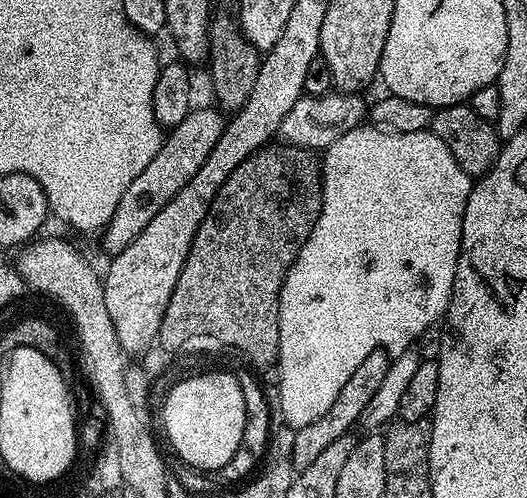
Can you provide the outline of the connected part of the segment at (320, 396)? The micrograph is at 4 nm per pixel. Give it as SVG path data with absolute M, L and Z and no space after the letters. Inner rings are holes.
M378 126L351 129L322 153L321 175L323 208L335 209L335 216L319 216L311 227L306 242L295 255L283 285L279 287L279 362L277 365L279 408L283 411L283 416L287 419L291 430L309 426L309 422L317 422L317 418L321 418L321 414L325 414L325 410L333 406L341 386L349 382L349 374L353 374L353 370L357 370L357 366L361 366L361 362L365 362L369 354L380 350L388 354L408 351L412 347L411 343L426 330L427 324L433 323L434 320L442 321L446 317L455 281L455 267L459 261L465 206L469 202L469 194L473 187L472 177L468 176L465 170L461 170L457 158L453 158L451 148L441 138L434 136L430 130L405 134L384 130ZM343 212L349 212L351 218L357 220L353 232L347 234L347 240L339 240L339 232L335 232L335 220L343 220Z

